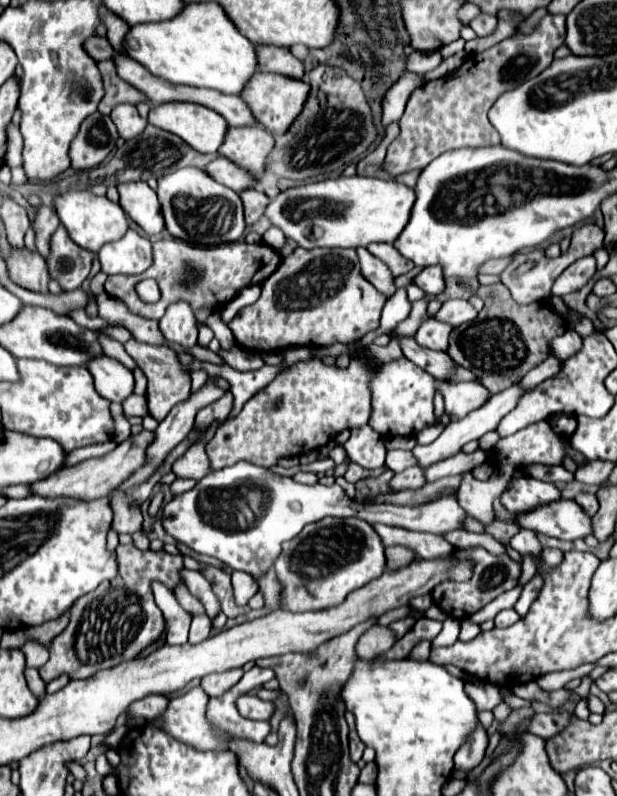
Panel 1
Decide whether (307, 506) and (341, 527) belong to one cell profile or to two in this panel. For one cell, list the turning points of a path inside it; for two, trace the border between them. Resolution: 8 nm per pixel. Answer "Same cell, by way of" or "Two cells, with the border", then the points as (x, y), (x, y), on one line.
Two cells, with the border (281, 554), (283, 544), (295, 538), (306, 525), (311, 525), (313, 522), (318, 522), (329, 516), (343, 518), (359, 517), (373, 525)

